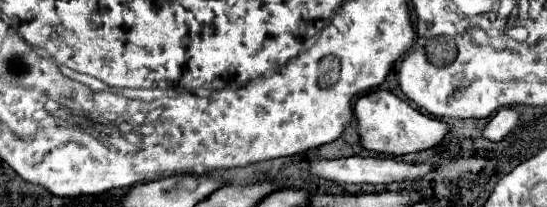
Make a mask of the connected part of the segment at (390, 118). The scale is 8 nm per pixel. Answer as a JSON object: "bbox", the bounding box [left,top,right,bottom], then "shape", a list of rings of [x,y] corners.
{"bbox":[354,89,450,155],"shape":[[[382,89],[362,95],[354,105],[354,115],[358,121],[358,133],[362,145],[376,153],[406,155],[406,153],[424,151],[438,145],[450,129],[444,121],[420,113],[418,109],[410,107],[408,101],[402,101],[390,91],[382,91]]]}

